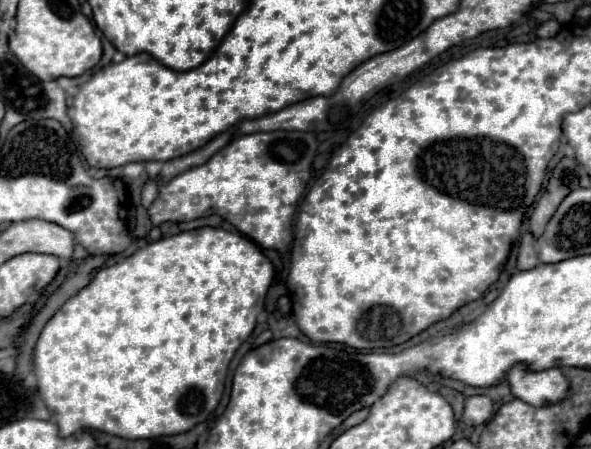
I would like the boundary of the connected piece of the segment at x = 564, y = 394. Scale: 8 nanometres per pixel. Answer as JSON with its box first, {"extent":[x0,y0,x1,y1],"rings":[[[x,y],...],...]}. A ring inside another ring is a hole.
{"extent":[508,366,570,406],"rings":[[[514,366],[508,374],[512,394],[532,406],[548,406],[568,398],[570,384],[560,368],[528,372],[524,366]]]}

